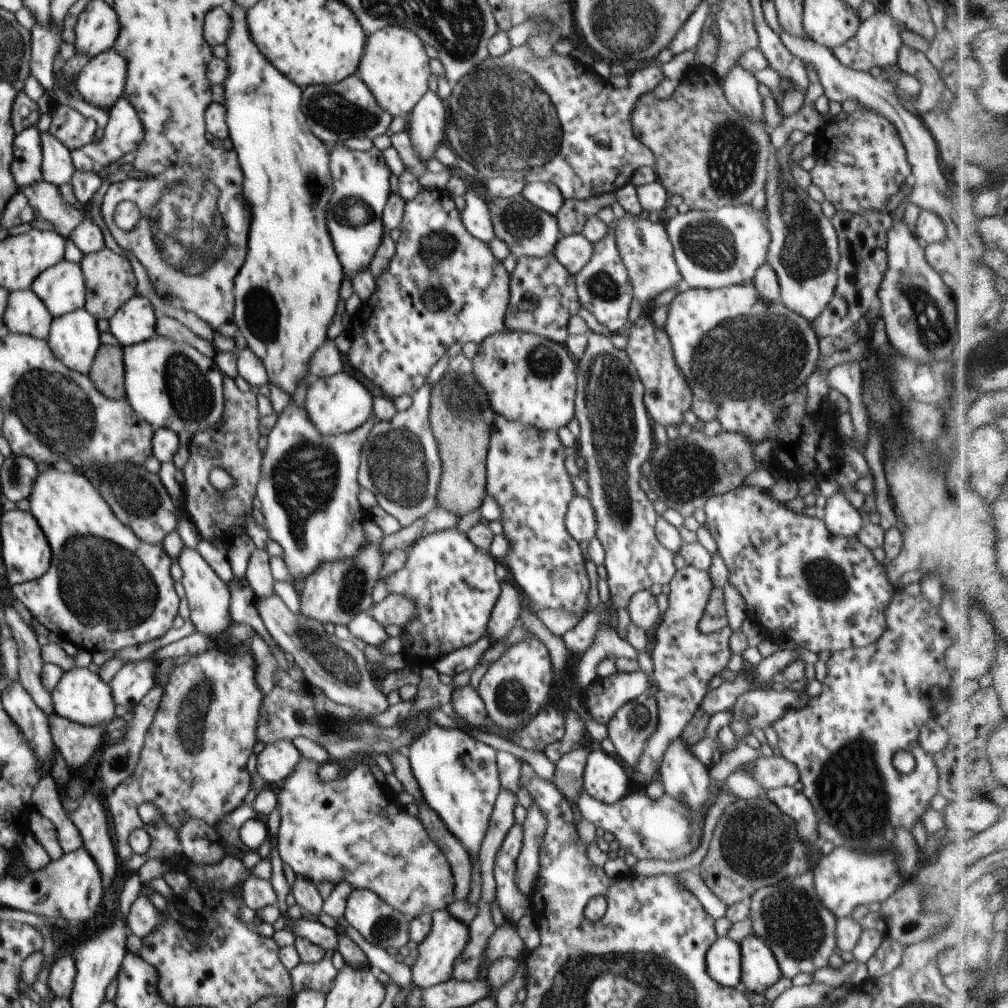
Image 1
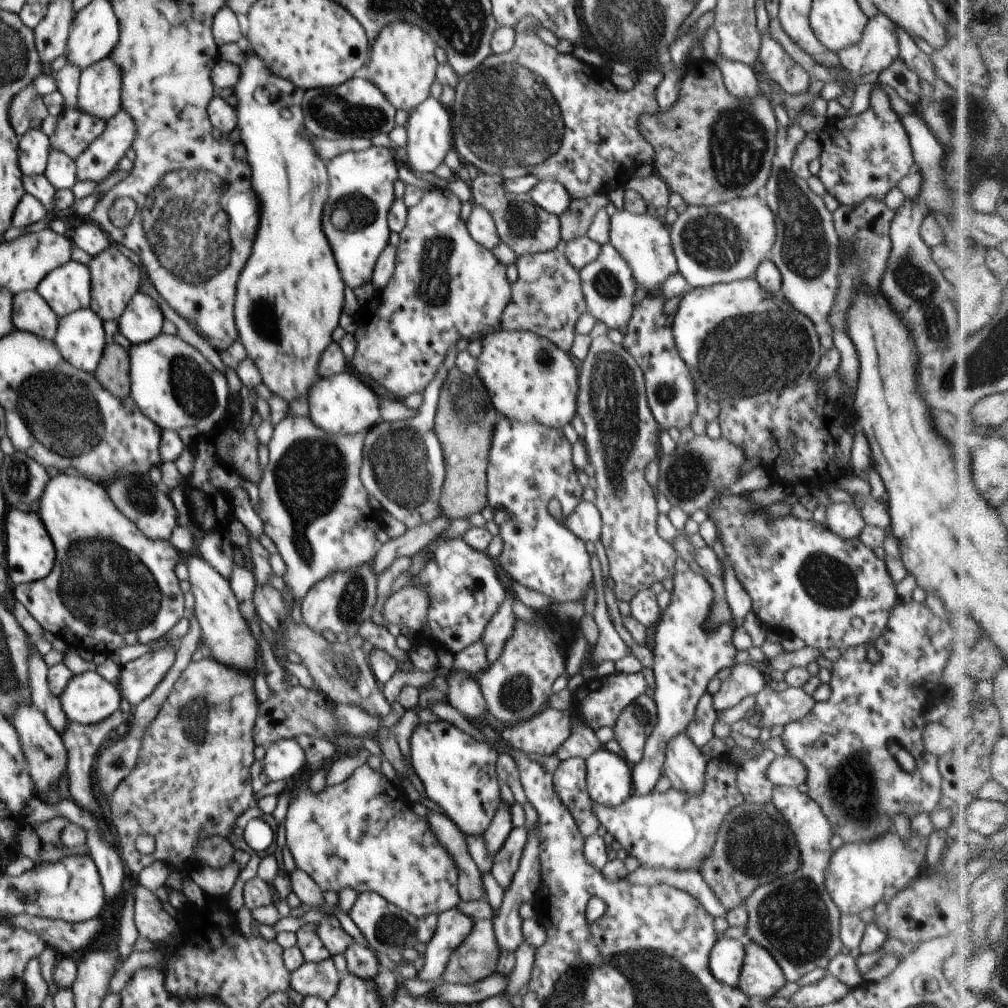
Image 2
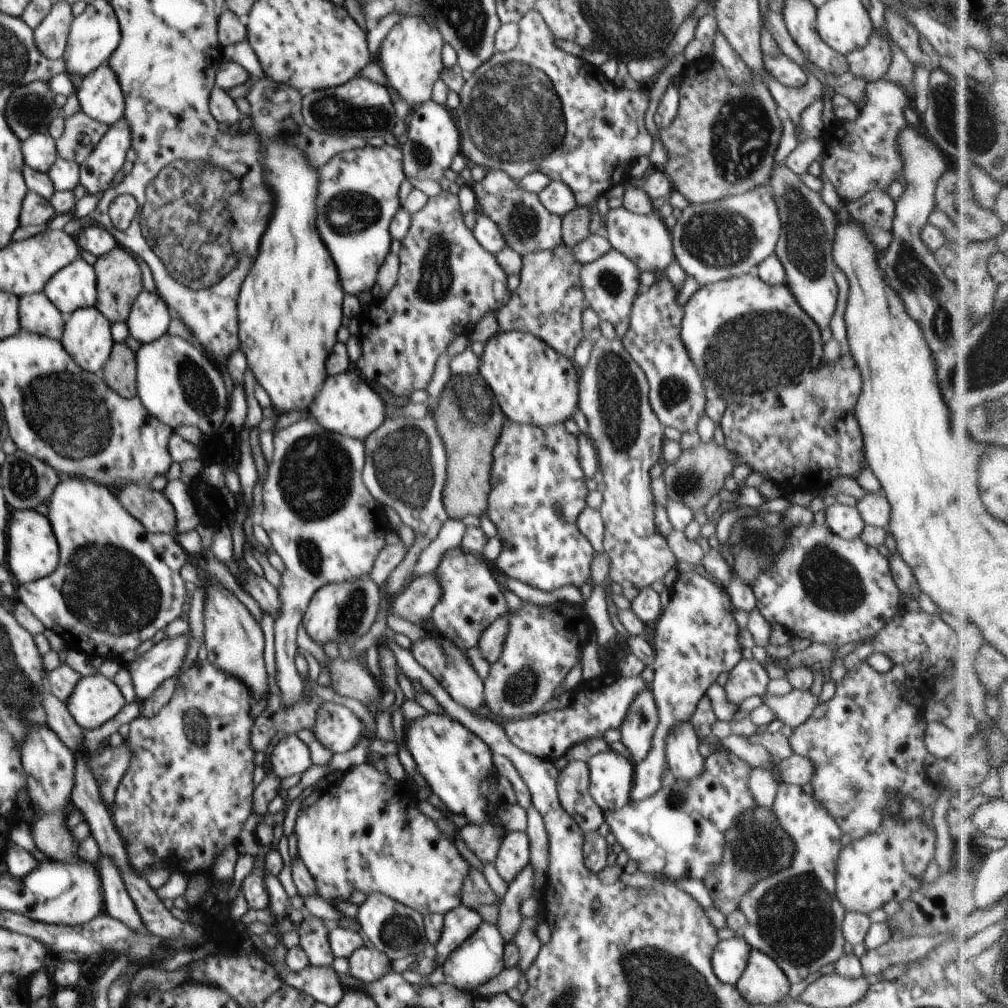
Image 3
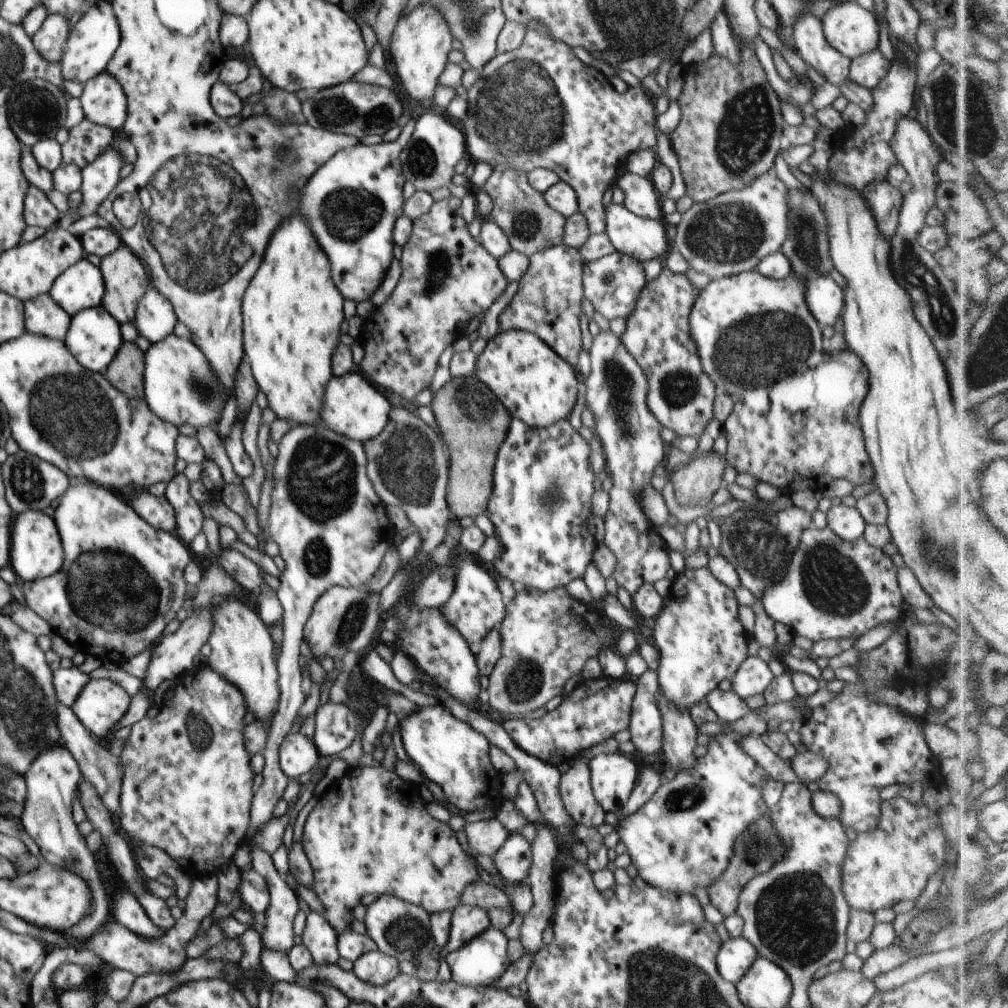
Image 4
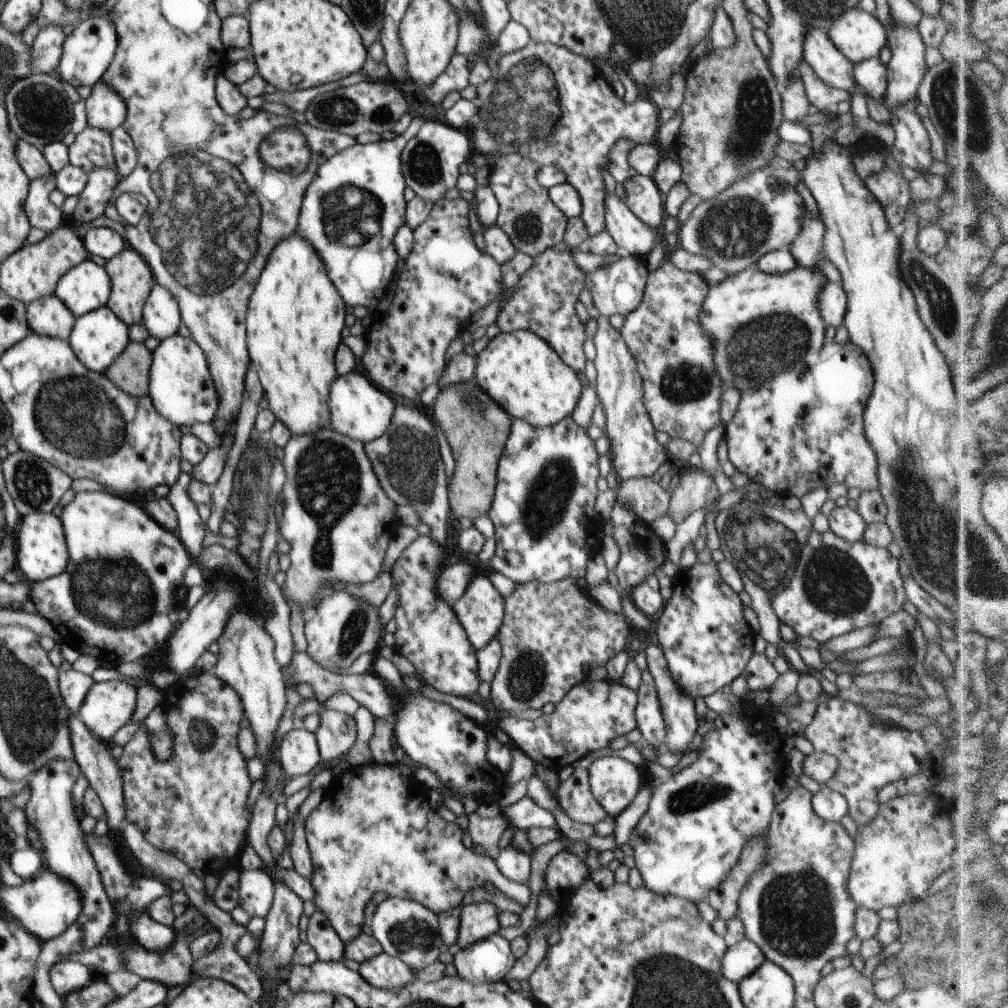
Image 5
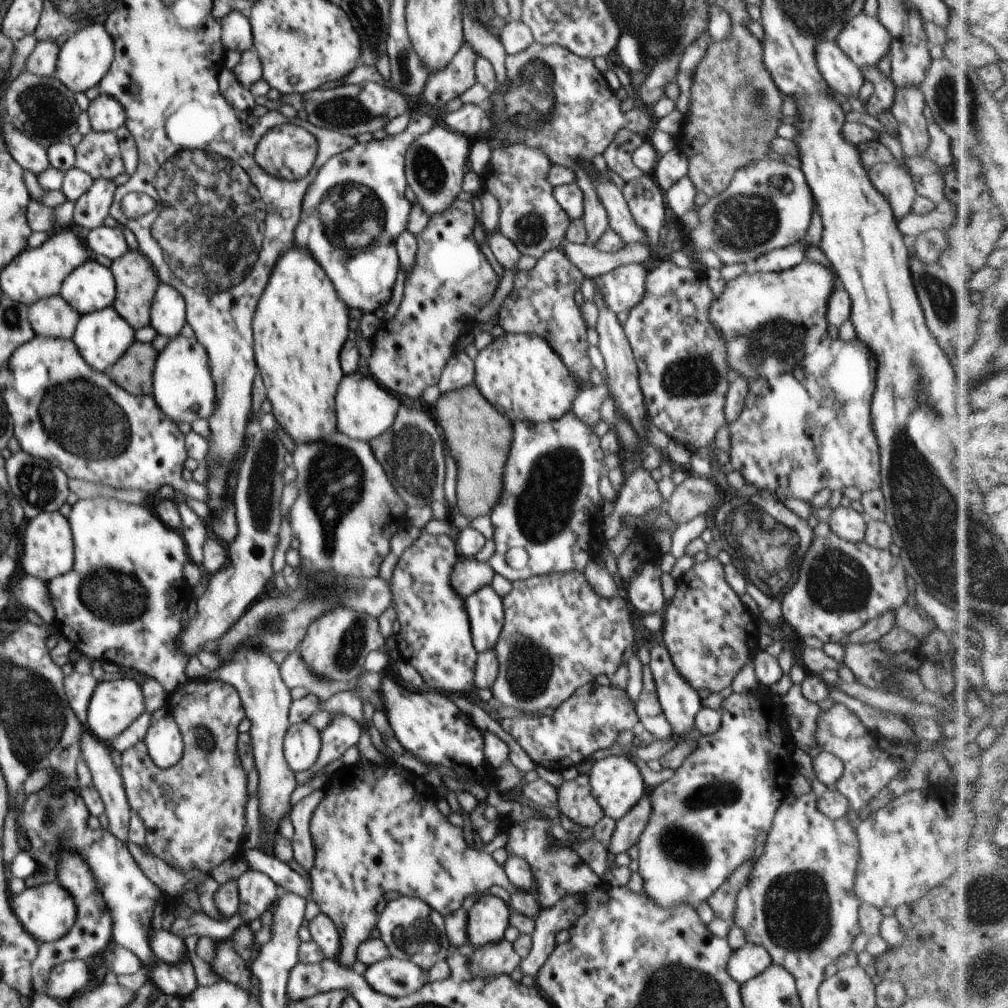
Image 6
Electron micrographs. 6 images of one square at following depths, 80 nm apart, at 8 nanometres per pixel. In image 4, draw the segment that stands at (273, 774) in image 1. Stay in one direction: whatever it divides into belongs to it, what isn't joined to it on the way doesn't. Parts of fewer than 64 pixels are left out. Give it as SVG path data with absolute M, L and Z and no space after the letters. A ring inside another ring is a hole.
M300 731L289 732L279 748L279 763L286 776L293 780L316 768L319 755L313 739Z

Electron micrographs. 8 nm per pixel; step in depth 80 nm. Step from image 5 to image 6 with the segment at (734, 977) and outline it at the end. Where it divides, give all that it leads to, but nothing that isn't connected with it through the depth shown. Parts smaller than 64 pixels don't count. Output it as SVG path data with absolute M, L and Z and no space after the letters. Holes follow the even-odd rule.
M747 942L742 948L733 951L727 971L736 982L744 984L763 973L772 963L770 953L764 946Z

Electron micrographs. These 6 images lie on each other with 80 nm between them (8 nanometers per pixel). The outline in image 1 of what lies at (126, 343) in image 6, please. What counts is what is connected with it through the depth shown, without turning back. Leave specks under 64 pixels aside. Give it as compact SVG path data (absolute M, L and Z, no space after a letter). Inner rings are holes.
M84 307L66 313L62 317L54 317L50 325L47 341L56 358L60 359L69 369L77 370L80 374L88 375L94 362L100 343L98 319Z

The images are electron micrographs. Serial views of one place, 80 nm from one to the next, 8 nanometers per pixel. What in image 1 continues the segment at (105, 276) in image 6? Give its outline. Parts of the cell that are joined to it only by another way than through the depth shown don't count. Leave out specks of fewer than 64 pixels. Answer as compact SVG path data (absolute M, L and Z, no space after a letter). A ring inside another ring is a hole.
M62 261L40 273L31 288L53 317L62 317L85 306L87 286L78 263Z

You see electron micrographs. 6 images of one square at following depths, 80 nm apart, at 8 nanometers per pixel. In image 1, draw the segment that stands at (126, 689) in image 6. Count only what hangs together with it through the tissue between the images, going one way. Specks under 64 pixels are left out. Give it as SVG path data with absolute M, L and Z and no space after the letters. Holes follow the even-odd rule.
M74 667L66 671L56 688L51 692L56 715L86 725L106 726L115 717L116 703L110 685L102 681L98 673L91 672L88 667Z

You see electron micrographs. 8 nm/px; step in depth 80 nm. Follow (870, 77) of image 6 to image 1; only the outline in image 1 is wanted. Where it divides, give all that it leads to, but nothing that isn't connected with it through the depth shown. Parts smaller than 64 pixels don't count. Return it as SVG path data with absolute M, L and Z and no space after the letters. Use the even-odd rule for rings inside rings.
M876 11L871 17L862 20L859 31L850 41L834 48L834 56L845 66L855 71L869 72L872 68L881 68L897 64L899 48L902 46L901 29L895 20L884 11Z

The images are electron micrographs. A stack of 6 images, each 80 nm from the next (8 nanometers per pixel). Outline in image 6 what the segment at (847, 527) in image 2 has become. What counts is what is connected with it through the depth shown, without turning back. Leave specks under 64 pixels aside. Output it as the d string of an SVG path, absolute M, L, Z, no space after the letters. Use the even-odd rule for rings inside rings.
M847 502L832 511L828 523L831 532L837 537L853 543L865 540L866 516L847 505Z

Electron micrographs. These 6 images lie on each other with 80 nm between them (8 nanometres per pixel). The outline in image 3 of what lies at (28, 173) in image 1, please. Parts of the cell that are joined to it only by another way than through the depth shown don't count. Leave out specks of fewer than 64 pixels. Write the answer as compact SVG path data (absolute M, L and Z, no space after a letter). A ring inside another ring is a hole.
M33 134L22 142L23 160L30 168L47 173L59 157L56 141L45 134Z

